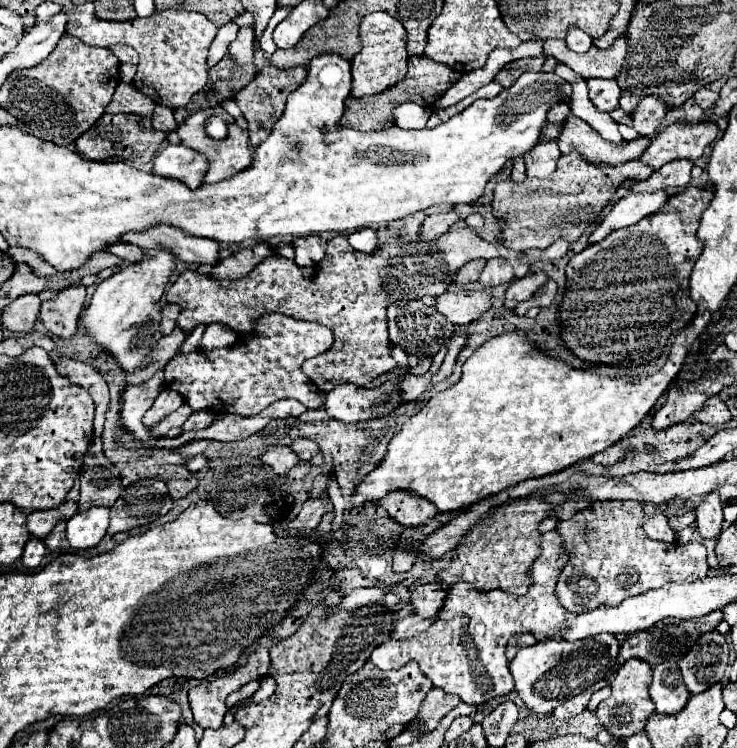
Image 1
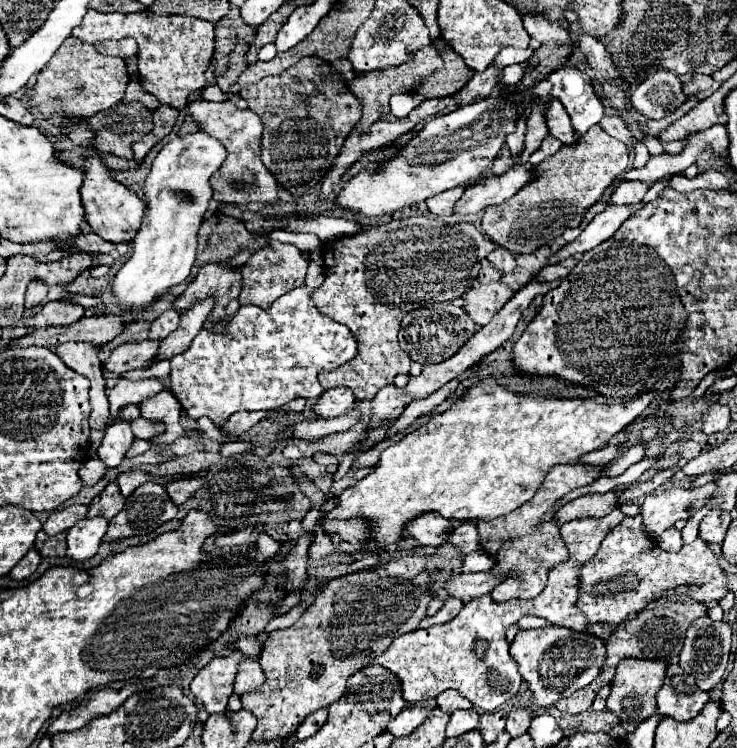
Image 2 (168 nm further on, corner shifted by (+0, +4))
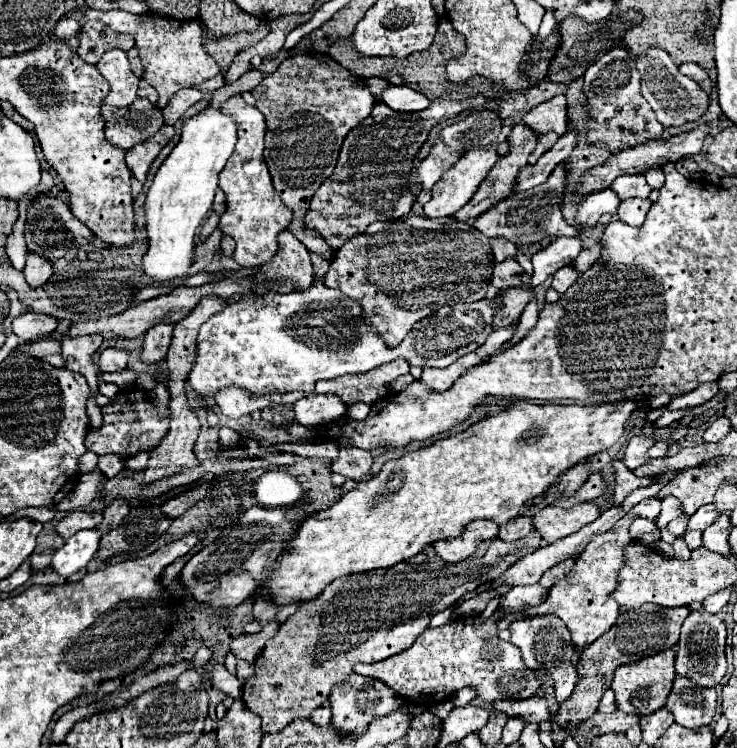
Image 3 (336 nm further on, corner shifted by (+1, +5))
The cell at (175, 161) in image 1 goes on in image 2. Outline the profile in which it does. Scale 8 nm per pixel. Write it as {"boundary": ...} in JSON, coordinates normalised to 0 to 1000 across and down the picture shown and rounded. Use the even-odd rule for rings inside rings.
{"boundary":[[[273,175],[240,183],[213,205],[194,247],[199,271],[194,301],[180,320],[178,344],[153,370],[151,392],[167,418],[208,413],[210,397],[254,373],[265,352],[267,309],[289,263],[284,237],[300,223],[305,207],[305,197]]]}

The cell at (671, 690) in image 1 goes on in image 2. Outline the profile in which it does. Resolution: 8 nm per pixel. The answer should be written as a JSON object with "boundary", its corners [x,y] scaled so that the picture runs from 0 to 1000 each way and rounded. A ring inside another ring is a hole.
{"boundary":[[[908,886],[902,910],[891,926],[894,953],[919,964],[935,964],[946,959],[957,937],[962,937],[962,926],[946,921],[940,905],[935,905],[919,886]]]}

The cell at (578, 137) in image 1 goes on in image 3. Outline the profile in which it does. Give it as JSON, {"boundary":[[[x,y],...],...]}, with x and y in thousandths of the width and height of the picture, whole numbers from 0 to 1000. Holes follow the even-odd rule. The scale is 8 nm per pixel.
{"boundary":[[[752,128],[727,144],[716,147],[711,155],[711,166],[722,171],[730,182],[741,176],[754,176],[754,179],[768,179],[771,174],[771,155],[768,155],[768,131],[765,128]]]}

